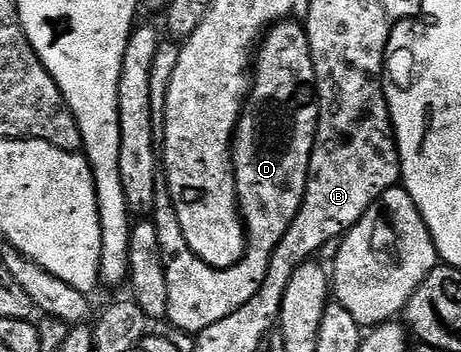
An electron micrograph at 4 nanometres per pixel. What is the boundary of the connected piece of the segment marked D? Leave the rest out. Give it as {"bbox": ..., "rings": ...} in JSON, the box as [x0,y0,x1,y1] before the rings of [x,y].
{"bbox":[151,21,317,336],"rings":[[[293,21],[274,22],[260,39],[259,49],[251,66],[251,89],[245,99],[245,105],[241,107],[237,130],[233,133],[233,175],[237,185],[237,205],[243,211],[247,235],[245,255],[226,270],[216,270],[203,264],[203,260],[199,260],[199,256],[195,256],[195,252],[189,250],[187,240],[183,240],[183,228],[179,228],[177,213],[169,195],[169,185],[163,180],[158,180],[155,184],[155,208],[151,220],[157,229],[161,259],[165,265],[167,280],[165,318],[175,329],[182,330],[190,336],[201,334],[203,328],[211,328],[211,324],[219,324],[219,320],[227,320],[231,312],[243,308],[243,304],[247,304],[247,300],[251,300],[251,296],[255,296],[255,292],[263,288],[271,256],[279,240],[283,240],[287,228],[291,228],[303,204],[309,179],[309,161],[317,135],[317,81],[305,27],[300,21]]]}

